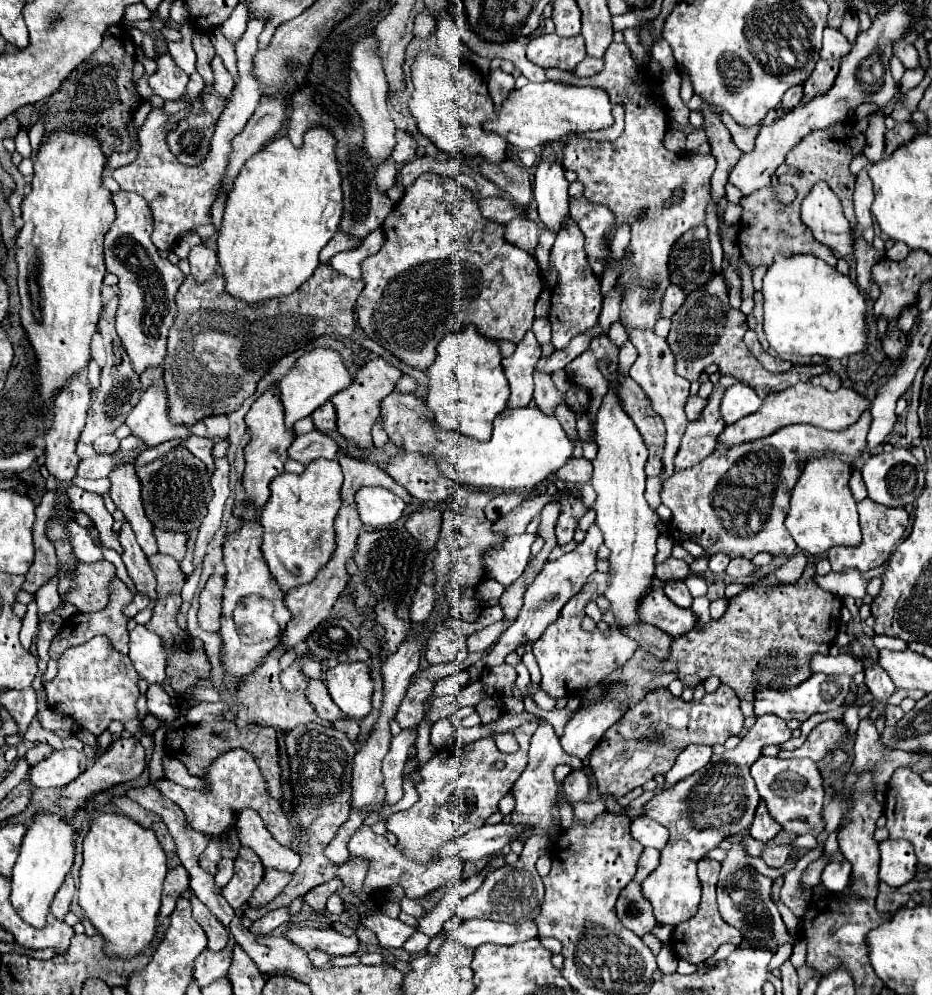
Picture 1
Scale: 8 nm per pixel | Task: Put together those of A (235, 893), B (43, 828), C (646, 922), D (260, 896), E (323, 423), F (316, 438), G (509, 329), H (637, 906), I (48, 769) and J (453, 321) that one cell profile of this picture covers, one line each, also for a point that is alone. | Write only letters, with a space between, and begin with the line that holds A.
A
B
C H
D
E
F
G J
I

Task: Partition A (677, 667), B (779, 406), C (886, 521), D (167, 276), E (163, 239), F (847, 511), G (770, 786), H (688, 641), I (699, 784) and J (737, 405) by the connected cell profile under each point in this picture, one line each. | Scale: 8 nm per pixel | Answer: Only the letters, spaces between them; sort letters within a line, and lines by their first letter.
A H
B
C
D
E
F
G
I
J

